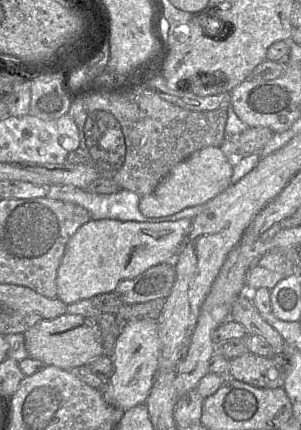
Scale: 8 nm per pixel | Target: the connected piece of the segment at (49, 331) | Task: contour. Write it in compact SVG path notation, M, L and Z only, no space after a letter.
M66 313L54 319L40 321L23 334L29 356L42 361L46 366L70 370L87 365L103 355L101 331L96 320L91 317Z

